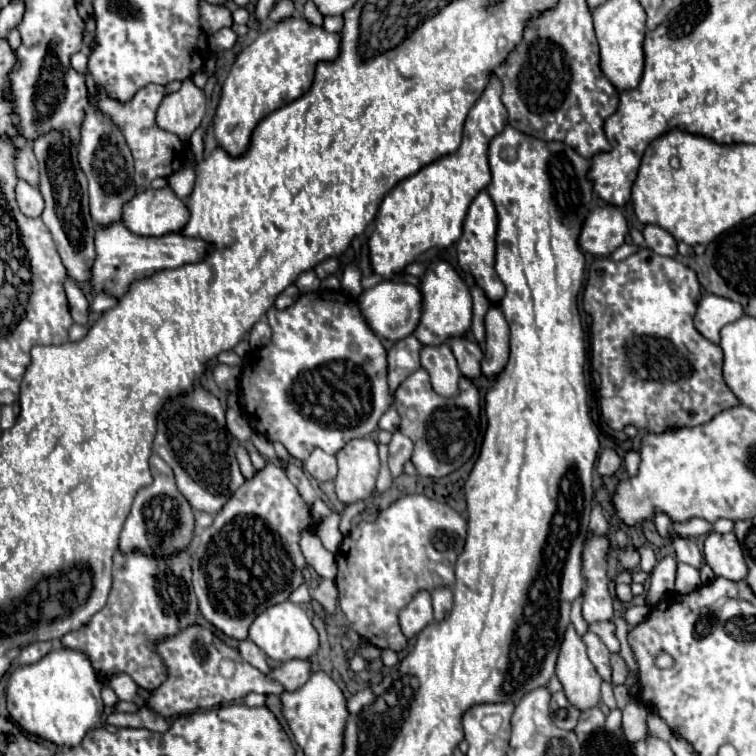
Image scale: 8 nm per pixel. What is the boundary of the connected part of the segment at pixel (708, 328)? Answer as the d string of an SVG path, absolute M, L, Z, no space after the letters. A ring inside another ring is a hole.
M707 294L699 300L697 306L697 314L693 318L695 328L711 342L719 342L719 330L729 324L735 322L743 316L743 308L741 304L729 300L729 298L721 298L715 294Z

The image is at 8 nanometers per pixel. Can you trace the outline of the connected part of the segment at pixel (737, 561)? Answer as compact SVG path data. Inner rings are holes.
M711 532L705 540L705 562L713 568L715 576L723 576L727 580L743 580L747 576L747 564L743 560L741 546L733 532L719 534Z

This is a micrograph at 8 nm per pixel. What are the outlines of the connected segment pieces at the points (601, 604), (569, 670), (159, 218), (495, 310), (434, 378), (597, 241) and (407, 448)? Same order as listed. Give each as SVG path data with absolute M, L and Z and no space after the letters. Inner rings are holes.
M605 536L591 538L583 548L583 576L587 580L583 618L587 624L613 618L613 600L607 588L607 548L609 540Z
M569 624L561 644L561 652L557 658L557 676L563 684L565 696L579 710L599 704L599 690L603 680L601 676L597 676L597 670L587 656L585 642L575 632L573 624Z
M149 188L123 206L121 222L137 236L165 236L179 232L189 220L187 206L169 188Z
M491 304L485 316L485 330L487 330L487 342L485 342L485 358L481 364L483 374L489 378L495 378L509 358L509 326L505 322L505 316L497 304Z
M447 344L421 346L421 366L429 372L431 386L439 396L457 396L461 370L457 368L457 360Z
M617 206L593 208L581 228L579 246L583 252L595 256L609 256L619 248L627 234L627 222Z
M395 432L393 440L389 442L389 460L387 460L393 478L397 478L403 472L403 464L411 458L411 452L413 452L413 442L401 432Z

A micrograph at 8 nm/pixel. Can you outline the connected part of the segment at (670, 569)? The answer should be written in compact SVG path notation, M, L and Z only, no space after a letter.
M665 556L651 574L651 584L647 592L647 604L657 604L665 594L675 590L675 574L677 574L677 560L673 556Z

